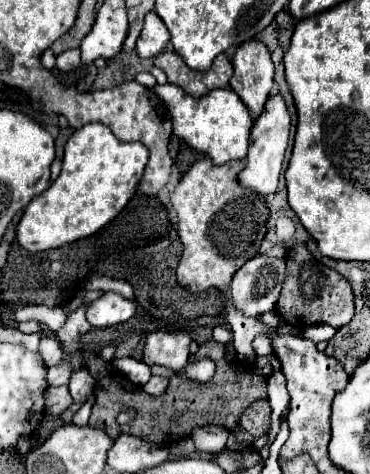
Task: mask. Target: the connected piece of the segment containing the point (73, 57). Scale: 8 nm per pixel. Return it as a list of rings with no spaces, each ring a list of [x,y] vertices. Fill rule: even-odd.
[[[74,48],[74,50],[66,50],[62,54],[56,56],[56,68],[62,70],[62,72],[70,72],[70,70],[76,70],[80,66],[80,50]]]

